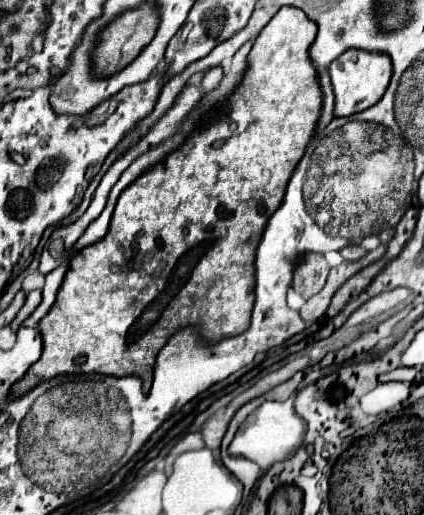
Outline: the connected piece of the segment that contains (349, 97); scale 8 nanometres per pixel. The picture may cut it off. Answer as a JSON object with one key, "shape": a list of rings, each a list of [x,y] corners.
{"shape":[[[349,48],[335,62],[331,62],[329,72],[333,82],[333,92],[335,92],[335,116],[351,116],[379,102],[379,98],[385,94],[389,86],[393,64],[389,54],[385,52],[365,52],[365,50]]]}

